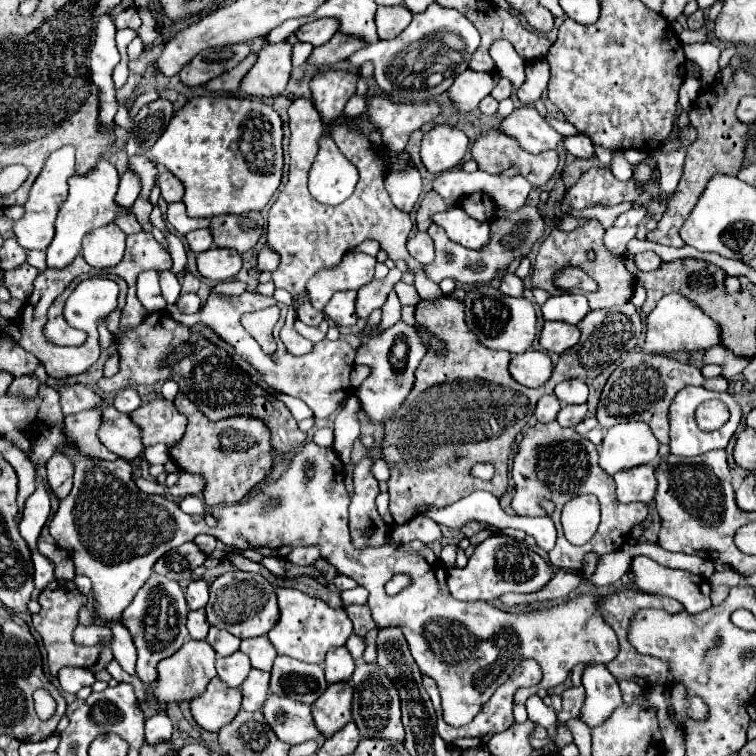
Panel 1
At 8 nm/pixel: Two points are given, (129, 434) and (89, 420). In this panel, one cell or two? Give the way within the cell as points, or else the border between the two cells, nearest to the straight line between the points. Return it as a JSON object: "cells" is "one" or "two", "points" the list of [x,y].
{"cells":"two","points":[[102,408],[101,426],[97,433],[98,438],[110,452],[119,457]]}

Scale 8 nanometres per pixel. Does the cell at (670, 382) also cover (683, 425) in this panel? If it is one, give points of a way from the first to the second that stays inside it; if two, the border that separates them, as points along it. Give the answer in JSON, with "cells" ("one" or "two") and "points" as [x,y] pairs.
{"cells":"two","points":[[669,445],[669,409],[672,400],[674,400],[676,394],[682,388],[694,385],[717,393],[732,390]]}

